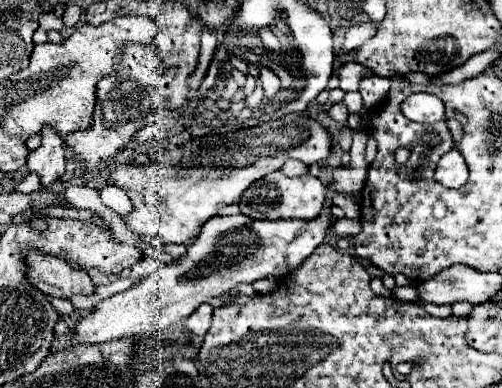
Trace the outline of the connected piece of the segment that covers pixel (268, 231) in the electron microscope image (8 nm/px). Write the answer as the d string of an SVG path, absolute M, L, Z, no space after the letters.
M324 208L314 220L256 220L244 214L214 216L206 220L198 238L188 246L186 254L126 292L102 300L92 312L78 320L70 334L70 346L102 344L126 336L158 334L182 324L202 302L218 294L232 292L238 284L266 278L286 276L302 264L326 238L332 226L332 210Z

